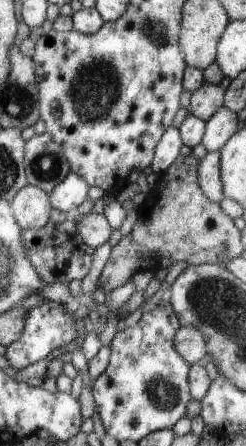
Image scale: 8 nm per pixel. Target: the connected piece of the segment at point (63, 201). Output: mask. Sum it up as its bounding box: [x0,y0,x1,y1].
[50,172,90,214]

